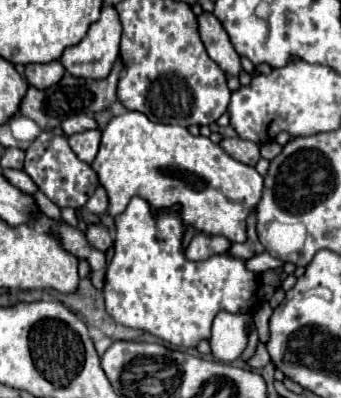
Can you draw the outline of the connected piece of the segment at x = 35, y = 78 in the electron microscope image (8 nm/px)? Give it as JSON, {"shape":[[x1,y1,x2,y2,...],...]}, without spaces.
{"shape":[[53,60,47,64,27,64,25,66,27,82,39,90,45,90,47,86,53,86,55,82,59,82,63,74,65,74,65,68,59,60]]}

